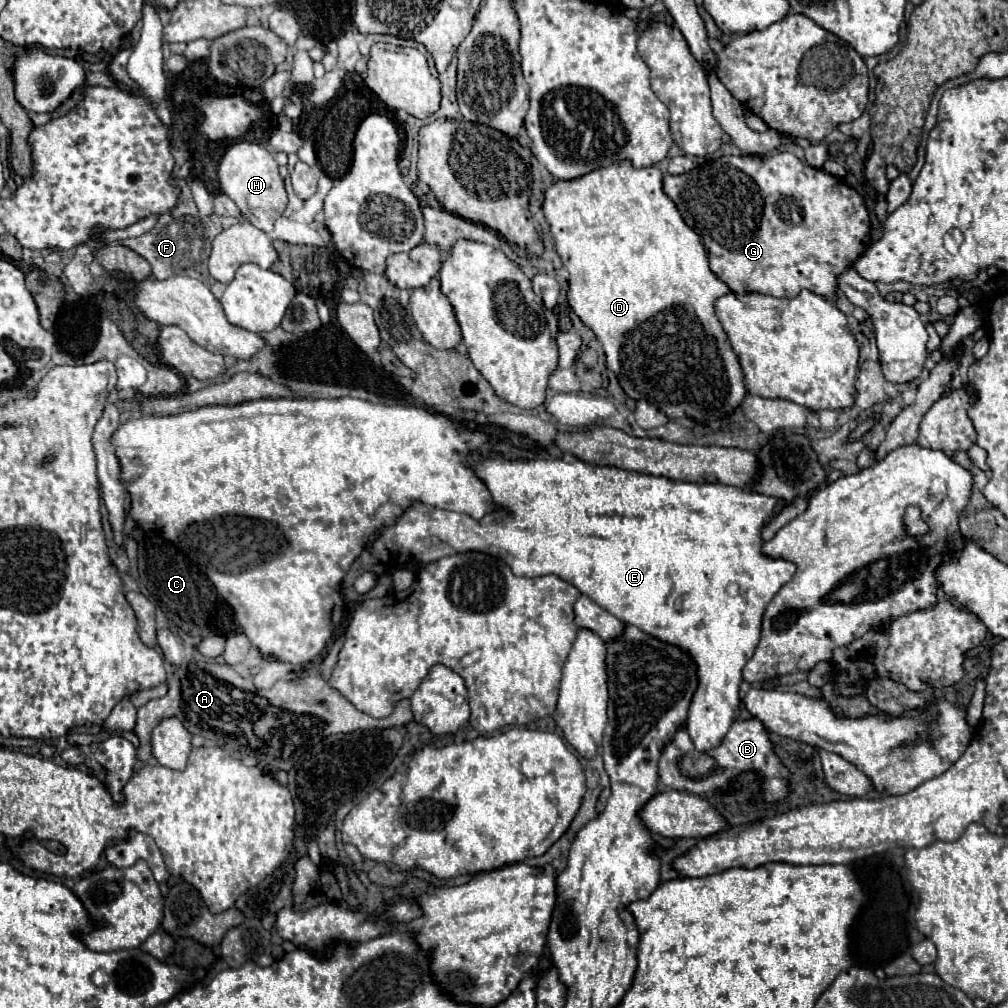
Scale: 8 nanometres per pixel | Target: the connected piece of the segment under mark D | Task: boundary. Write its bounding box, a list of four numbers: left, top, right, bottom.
[543,160,745,424]

